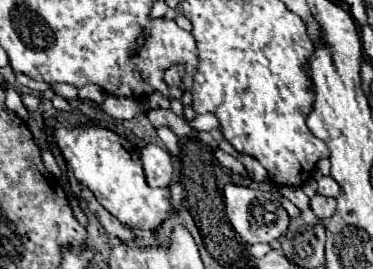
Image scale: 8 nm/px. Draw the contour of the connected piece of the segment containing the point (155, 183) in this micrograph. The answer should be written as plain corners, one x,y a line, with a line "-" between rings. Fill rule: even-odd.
145,145
141,149
141,163
149,187
169,187
173,167
171,167
171,157
165,149
157,145

